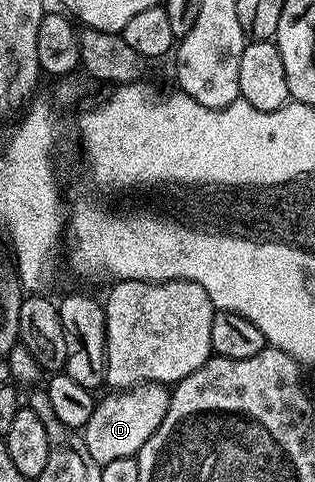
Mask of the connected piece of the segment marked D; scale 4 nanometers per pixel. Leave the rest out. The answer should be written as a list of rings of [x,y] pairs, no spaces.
[[[139,383],[131,387],[112,391],[109,397],[100,397],[96,403],[94,415],[90,415],[90,423],[86,423],[82,436],[86,443],[86,451],[100,465],[110,463],[110,459],[119,457],[135,457],[140,448],[158,431],[168,410],[170,389],[164,383]]]

